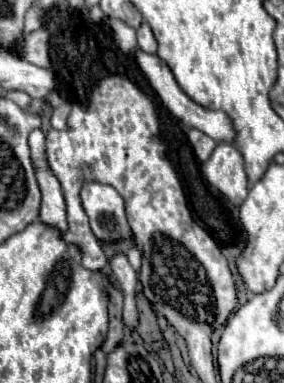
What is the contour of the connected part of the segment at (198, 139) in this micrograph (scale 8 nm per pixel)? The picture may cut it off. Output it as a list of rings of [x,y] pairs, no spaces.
[[[195,128],[187,132],[187,138],[189,138],[189,142],[191,142],[193,150],[195,150],[197,160],[199,160],[201,164],[207,162],[207,160],[209,160],[209,154],[213,154],[217,142],[213,142],[209,136],[205,136],[203,132],[199,132],[199,130],[195,130]]]

